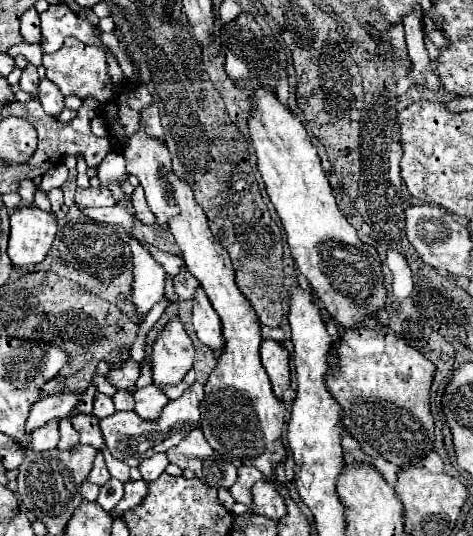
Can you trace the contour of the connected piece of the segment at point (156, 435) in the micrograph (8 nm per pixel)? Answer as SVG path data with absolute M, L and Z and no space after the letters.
M193 383L189 389L179 397L167 403L161 417L154 421L141 419L135 411L116 411L111 417L99 421L105 443L113 457L127 463L129 467L137 467L143 459L153 457L153 453L163 453L187 437L189 429L199 425L199 403L203 399L203 385Z

